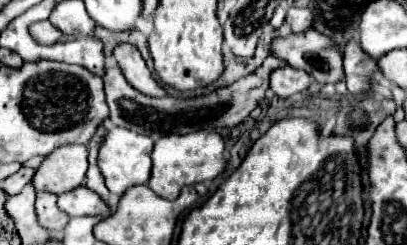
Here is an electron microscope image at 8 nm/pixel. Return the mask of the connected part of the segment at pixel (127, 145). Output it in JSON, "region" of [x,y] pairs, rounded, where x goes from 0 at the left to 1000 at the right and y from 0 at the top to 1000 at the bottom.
{"region":[[[270,518],[265,551],[246,600],[241,633],[241,682],[260,731],[260,763],[280,796],[305,796],[314,763],[354,755],[369,731],[369,624],[378,608],[373,559],[349,559],[339,543],[319,543],[319,527],[290,527]]]}

